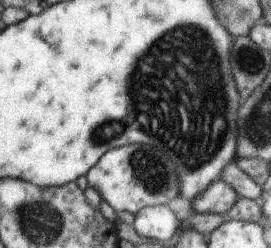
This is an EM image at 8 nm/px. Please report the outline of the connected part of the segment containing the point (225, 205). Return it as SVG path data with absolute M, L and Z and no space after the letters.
M219 178L211 187L205 188L197 200L193 200L191 208L199 214L226 214L237 202L239 194L224 179Z

